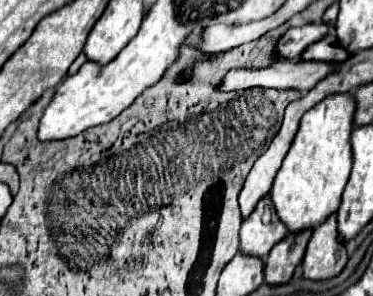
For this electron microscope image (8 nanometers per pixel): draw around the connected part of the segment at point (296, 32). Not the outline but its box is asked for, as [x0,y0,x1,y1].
[277,23,335,59]

